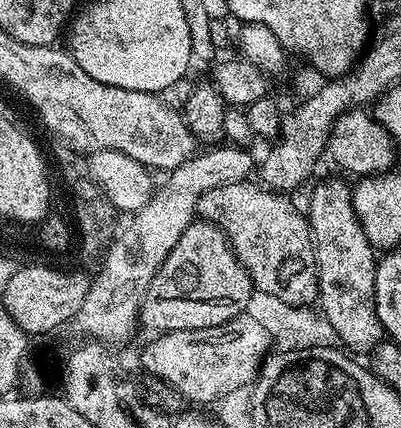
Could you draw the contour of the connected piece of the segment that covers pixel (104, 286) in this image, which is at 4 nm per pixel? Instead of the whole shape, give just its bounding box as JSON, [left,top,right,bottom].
[74,144,253,344]

